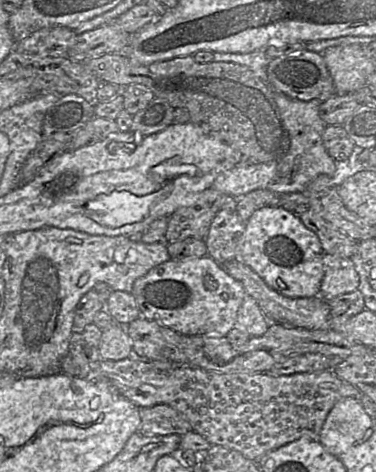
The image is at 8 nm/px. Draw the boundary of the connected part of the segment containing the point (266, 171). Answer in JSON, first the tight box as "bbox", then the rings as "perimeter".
{"bbox":[211,91,335,198],"perimeter":[[[274,91],[274,98],[279,107],[280,115],[290,138],[288,152],[279,160],[252,164],[237,165],[220,173],[211,188],[234,198],[242,197],[255,190],[269,190],[276,194],[304,193],[307,186],[318,176],[327,175],[331,178],[335,172],[335,161],[326,151],[322,135],[326,123],[320,118],[321,101],[301,101]]]}

